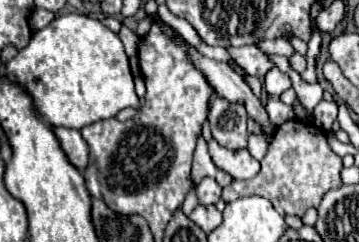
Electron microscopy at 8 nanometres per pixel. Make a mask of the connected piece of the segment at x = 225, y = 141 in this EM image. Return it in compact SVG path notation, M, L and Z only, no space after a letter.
M216 96L210 102L208 122L210 122L212 136L220 146L230 150L246 148L248 112L242 104L232 104L226 98Z

